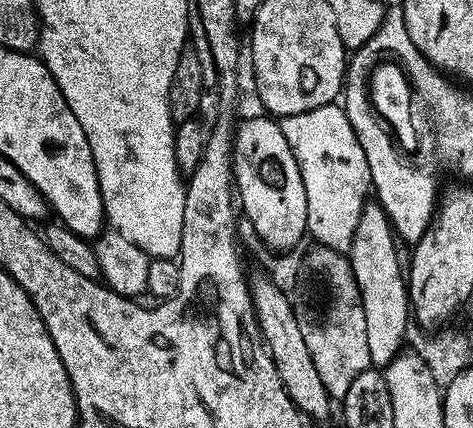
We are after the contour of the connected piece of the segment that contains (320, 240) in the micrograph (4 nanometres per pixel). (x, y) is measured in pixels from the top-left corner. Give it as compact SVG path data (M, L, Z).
M335 102L309 113L281 119L279 125L302 170L311 239L316 239L319 247L348 254L373 187L366 153L350 124L350 118L345 109Z

